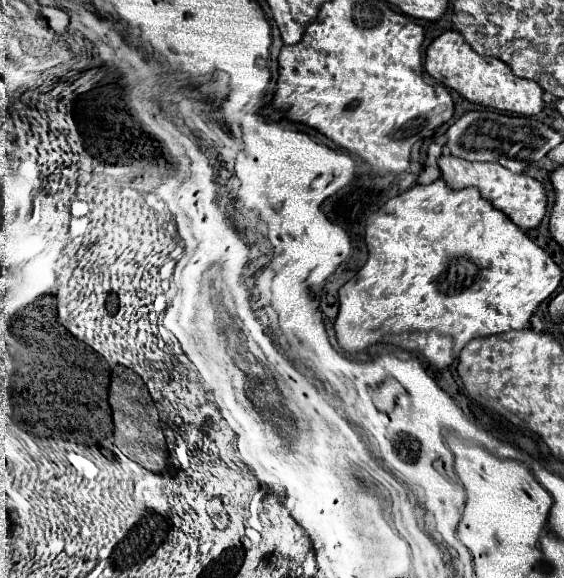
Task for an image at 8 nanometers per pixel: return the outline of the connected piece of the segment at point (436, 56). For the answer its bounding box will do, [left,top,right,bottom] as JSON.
[424,31,544,117]

